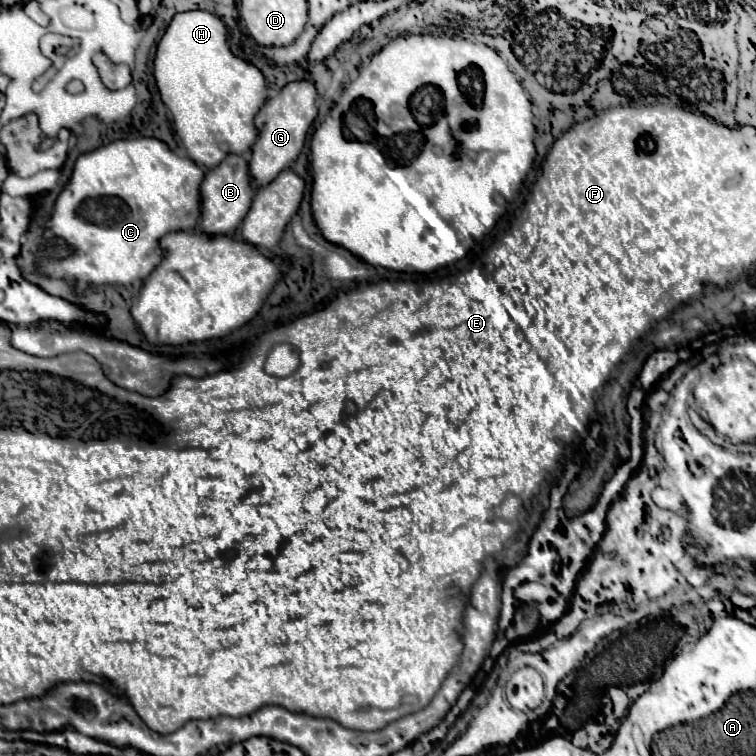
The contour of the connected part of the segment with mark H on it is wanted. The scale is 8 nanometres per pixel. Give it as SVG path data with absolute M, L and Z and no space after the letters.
M187 11L173 17L157 45L155 79L163 103L173 115L175 133L187 157L213 169L227 155L247 155L257 131L253 119L267 101L269 89L259 69L235 57L225 43L227 27L209 11Z

